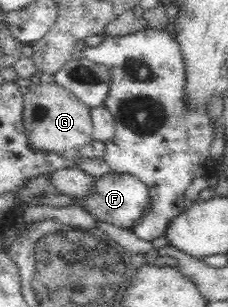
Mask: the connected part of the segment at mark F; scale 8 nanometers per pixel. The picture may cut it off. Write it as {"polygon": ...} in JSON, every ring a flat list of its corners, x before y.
{"polygon":[[125,172,107,173,101,177,95,177,95,189,87,197,73,197,75,205,85,209,95,221,105,221,131,231,135,222,145,213,149,207,149,192,147,186,135,176]]}

